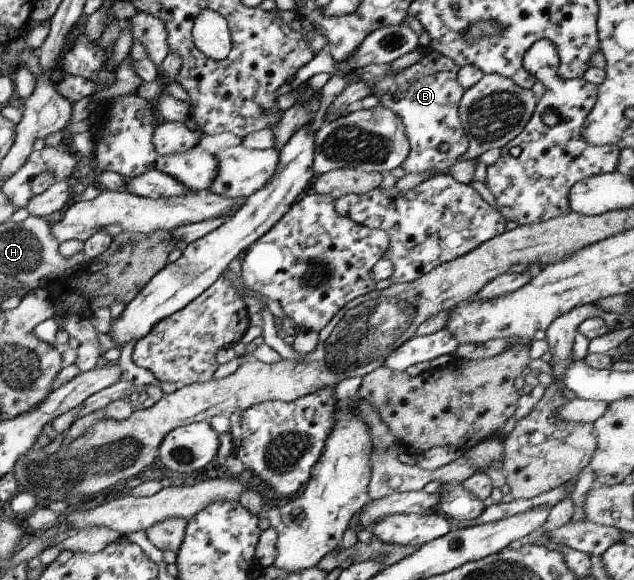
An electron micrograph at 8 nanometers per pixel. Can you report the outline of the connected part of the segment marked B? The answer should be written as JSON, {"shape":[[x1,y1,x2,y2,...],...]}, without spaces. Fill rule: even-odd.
{"shape":[[426,50,424,56,399,73,391,74,386,64,369,64,354,70,361,73,359,80,373,85,373,95,382,107,400,118,408,139,409,152,401,168,406,173,432,170,430,177,447,175,447,170,467,151,468,142,458,119,458,104,465,89,457,83,459,65,445,57],[439,145,447,145,447,151,439,151]]}

